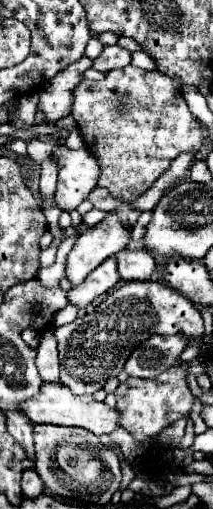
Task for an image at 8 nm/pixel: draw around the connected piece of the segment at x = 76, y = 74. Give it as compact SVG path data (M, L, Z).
M82 56L78 62L70 64L66 70L58 72L48 84L40 86L38 108L44 114L46 122L54 124L54 122L58 122L70 114L70 108L74 102L72 92L78 86L78 82L82 80L82 74L90 66L92 66L92 60Z

